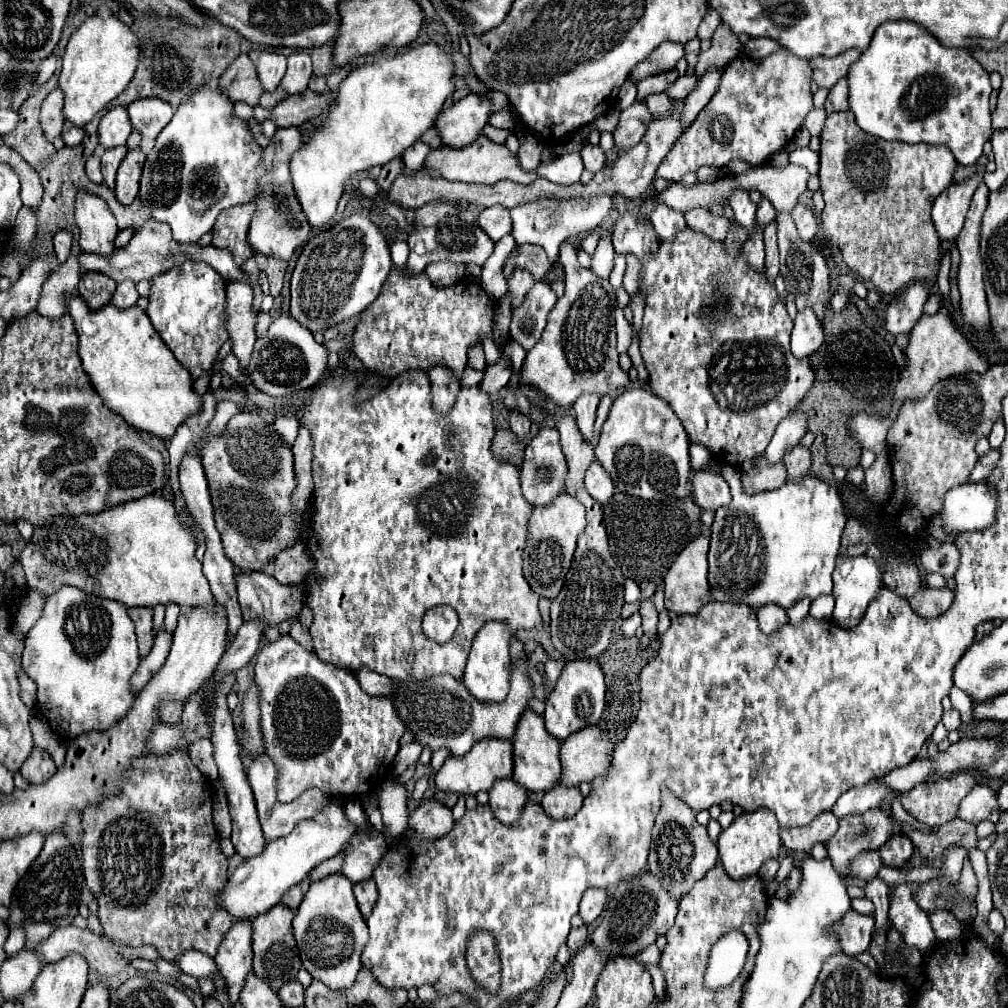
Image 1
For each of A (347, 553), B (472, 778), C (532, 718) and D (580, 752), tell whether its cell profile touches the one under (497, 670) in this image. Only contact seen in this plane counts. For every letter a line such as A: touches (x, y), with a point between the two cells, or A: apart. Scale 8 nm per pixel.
A: touches (477, 632)
B: apart
C: apart
D: apart

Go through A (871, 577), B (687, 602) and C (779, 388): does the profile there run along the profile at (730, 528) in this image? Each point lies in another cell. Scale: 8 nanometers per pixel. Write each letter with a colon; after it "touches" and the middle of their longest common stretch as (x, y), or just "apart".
A: touches (832, 573)
B: touches (707, 565)
C: touches (730, 465)

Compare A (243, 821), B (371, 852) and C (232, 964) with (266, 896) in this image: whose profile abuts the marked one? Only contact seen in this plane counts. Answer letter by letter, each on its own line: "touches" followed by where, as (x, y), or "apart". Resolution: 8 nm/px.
A: touches (257, 854)
B: touches (351, 840)
C: touches (242, 920)

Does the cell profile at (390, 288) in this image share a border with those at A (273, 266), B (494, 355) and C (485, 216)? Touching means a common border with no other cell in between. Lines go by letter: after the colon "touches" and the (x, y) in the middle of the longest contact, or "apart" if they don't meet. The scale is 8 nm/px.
A: apart
B: touches (489, 339)
C: apart

